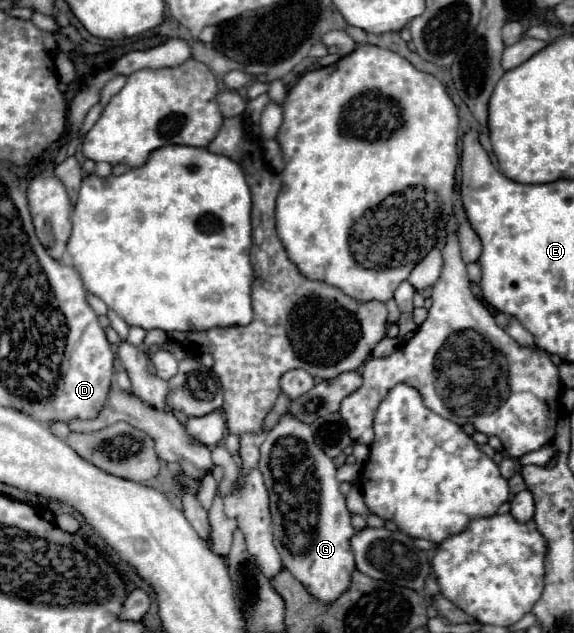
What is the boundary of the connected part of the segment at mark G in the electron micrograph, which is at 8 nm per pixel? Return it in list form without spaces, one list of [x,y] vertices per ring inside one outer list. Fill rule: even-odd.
[[[283,414],[261,444],[259,470],[265,478],[265,486],[271,498],[273,540],[283,560],[283,568],[287,568],[307,588],[307,592],[315,596],[315,600],[319,600],[321,604],[333,604],[343,592],[347,592],[347,588],[351,586],[351,576],[357,570],[351,552],[351,538],[355,530],[351,526],[351,512],[345,506],[345,496],[341,494],[339,482],[335,478],[337,468],[333,460],[315,444],[309,424]]]

